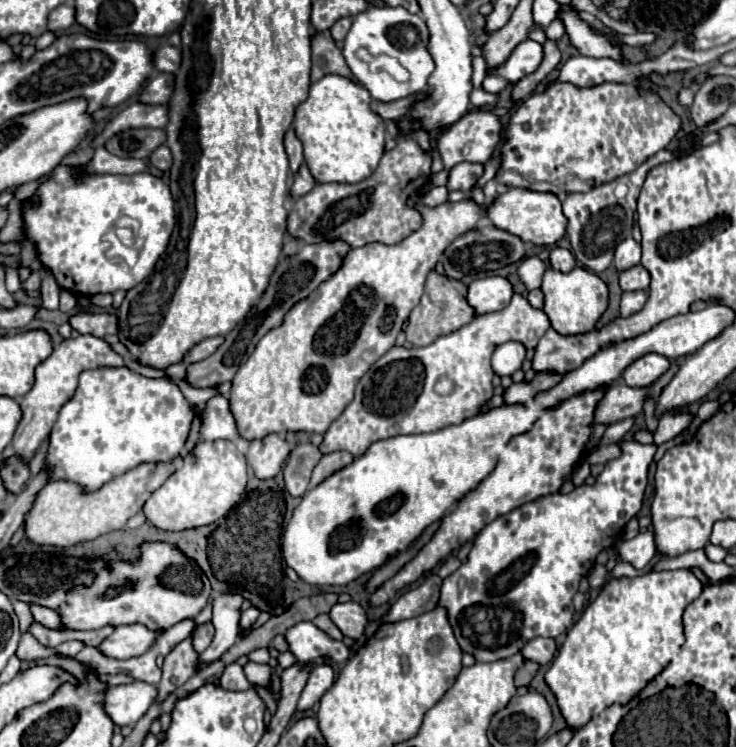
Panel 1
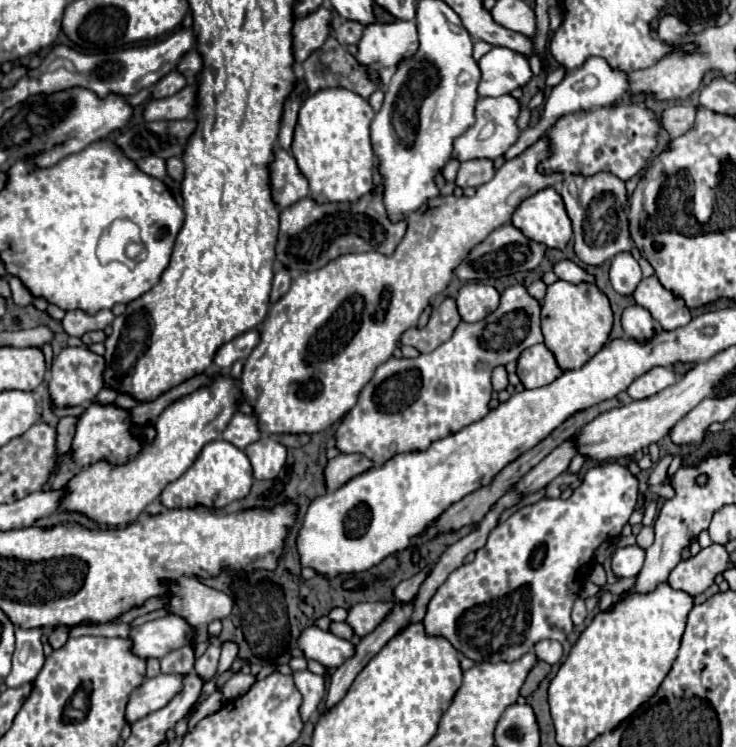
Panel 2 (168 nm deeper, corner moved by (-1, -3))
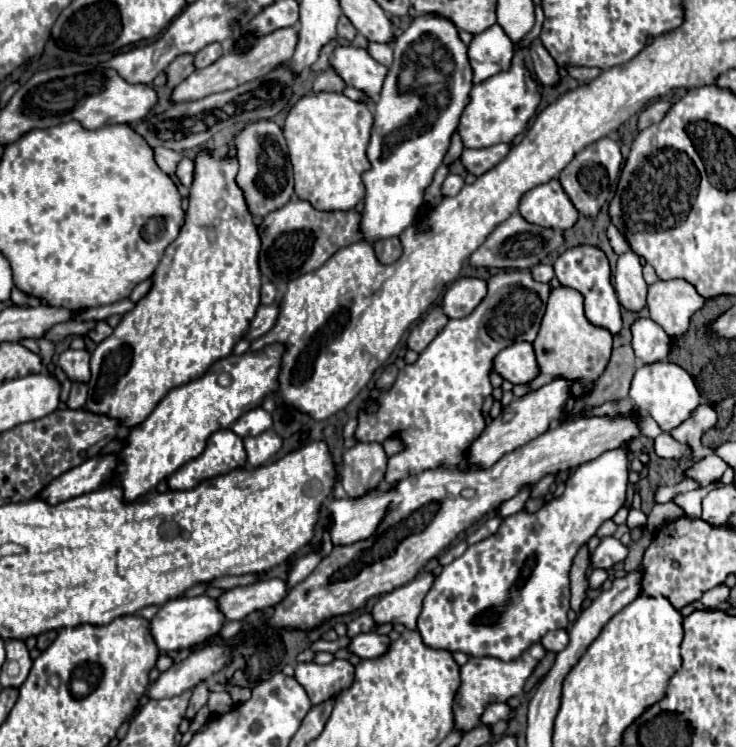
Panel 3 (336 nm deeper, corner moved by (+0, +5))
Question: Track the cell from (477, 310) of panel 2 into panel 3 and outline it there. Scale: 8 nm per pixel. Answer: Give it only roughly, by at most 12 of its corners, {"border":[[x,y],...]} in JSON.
{"border":[[460,278],[444,294],[448,318],[466,318],[486,296],[480,278]]}

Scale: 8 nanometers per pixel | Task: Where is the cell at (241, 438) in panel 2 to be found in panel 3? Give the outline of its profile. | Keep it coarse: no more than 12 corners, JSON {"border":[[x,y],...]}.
{"border":[[264,408],[242,414],[232,430],[240,436],[256,436],[272,426]]}

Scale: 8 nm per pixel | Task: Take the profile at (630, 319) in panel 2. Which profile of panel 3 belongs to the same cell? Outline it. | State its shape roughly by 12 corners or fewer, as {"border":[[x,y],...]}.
{"border":[[654,320],[632,326],[638,360],[654,364],[668,358],[670,336]]}

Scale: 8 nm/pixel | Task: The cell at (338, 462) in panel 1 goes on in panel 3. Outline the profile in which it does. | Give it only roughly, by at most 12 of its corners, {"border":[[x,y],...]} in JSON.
{"border":[[358,442],[342,456],[348,496],[384,486],[382,444]]}

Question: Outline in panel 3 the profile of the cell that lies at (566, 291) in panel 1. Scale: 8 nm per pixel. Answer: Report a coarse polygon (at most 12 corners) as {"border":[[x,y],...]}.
{"border":[[550,292],[534,346],[540,374],[578,400],[604,374],[612,334],[586,320],[580,292]]}

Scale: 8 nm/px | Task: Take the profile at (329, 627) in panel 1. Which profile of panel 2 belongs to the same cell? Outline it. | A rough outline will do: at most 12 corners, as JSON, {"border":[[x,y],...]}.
{"border":[[331,622],[335,636],[351,640],[353,630],[347,622]]}

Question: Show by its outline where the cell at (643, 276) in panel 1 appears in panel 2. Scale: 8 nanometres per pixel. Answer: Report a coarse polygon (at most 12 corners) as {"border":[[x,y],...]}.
{"border":[[655,276],[643,278],[633,300],[645,306],[663,330],[691,322],[683,300]]}

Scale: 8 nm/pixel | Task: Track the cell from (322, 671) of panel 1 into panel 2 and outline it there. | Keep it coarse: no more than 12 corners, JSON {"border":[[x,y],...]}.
{"border":[[293,672],[303,696],[301,720],[309,720],[325,694],[325,678]]}

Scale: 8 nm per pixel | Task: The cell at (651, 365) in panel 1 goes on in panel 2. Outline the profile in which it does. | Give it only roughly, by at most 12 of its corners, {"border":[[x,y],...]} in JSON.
{"border":[[651,368],[627,394],[641,400],[677,382],[673,368]]}

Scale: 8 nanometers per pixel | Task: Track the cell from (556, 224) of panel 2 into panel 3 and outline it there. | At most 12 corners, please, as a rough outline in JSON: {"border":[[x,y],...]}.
{"border":[[558,180],[526,192],[520,214],[532,224],[568,230],[578,210]]}

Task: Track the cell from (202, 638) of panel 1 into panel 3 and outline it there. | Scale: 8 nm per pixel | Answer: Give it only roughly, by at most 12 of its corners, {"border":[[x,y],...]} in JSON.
{"border":[[206,682],[192,690],[186,718],[192,720],[196,712],[208,702]]}

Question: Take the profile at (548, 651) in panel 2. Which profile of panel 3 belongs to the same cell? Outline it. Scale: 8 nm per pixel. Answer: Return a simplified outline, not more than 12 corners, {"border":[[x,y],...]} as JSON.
{"border":[[564,628],[544,634],[540,642],[550,652],[562,652],[568,644]]}

